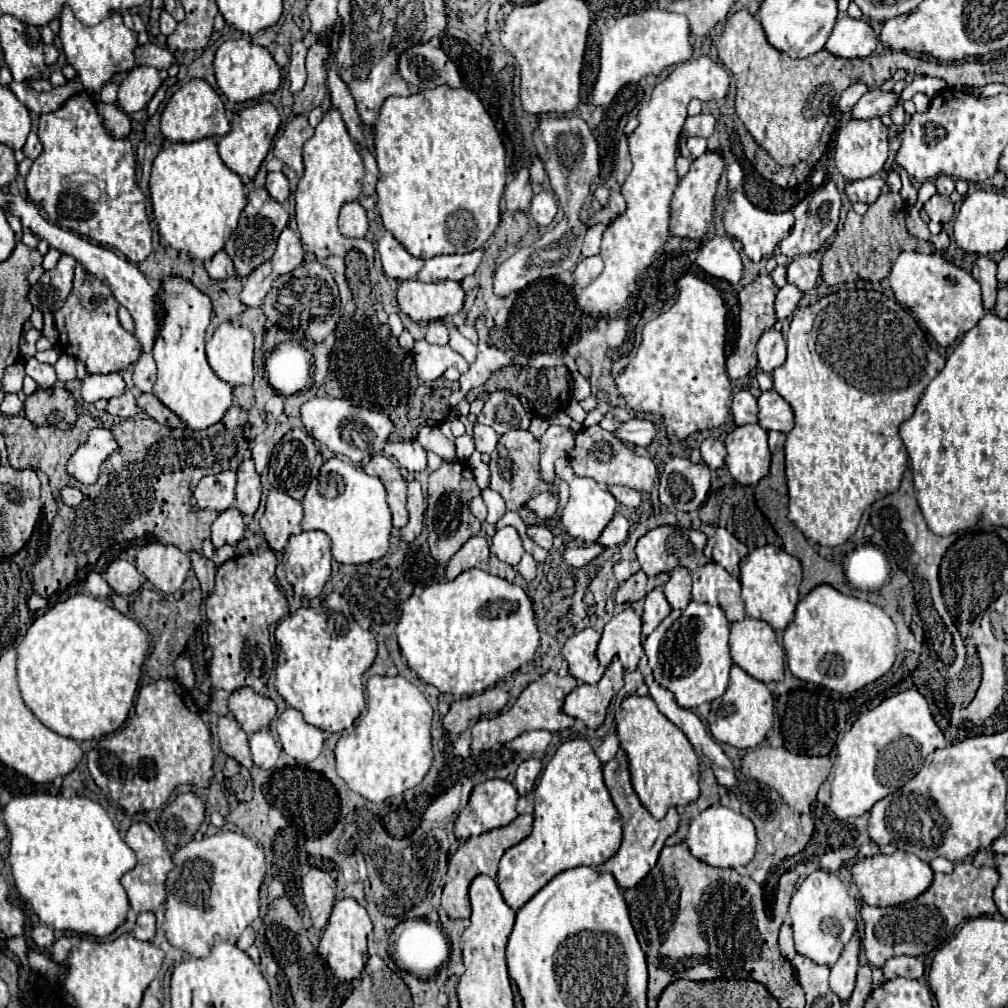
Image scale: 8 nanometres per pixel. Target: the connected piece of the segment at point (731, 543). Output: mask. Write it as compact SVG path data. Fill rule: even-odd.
M718 529L716 535L710 541L707 541L704 555L709 557L708 559L716 561L718 565L722 565L730 575L738 577L740 575L738 565L748 555L748 549L746 549L744 543L740 543L726 529Z

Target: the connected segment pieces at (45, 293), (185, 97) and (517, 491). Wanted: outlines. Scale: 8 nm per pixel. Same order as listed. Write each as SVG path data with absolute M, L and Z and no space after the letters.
M62 255L58 259L58 265L50 271L46 271L40 281L30 287L28 301L34 309L40 309L42 313L54 313L60 309L72 289L72 277L74 277L76 259L70 259L70 255Z
M192 79L186 85L182 85L166 103L166 109L162 111L160 131L164 139L172 143L192 143L206 137L222 137L230 131L230 123L226 119L226 109L218 93L202 79Z
M514 429L500 437L496 451L490 455L488 467L490 467L490 489L502 495L502 499L506 501L506 509L518 511L530 497L542 491L554 491L558 495L558 483L546 483L540 477L538 463L540 463L540 445L530 431Z

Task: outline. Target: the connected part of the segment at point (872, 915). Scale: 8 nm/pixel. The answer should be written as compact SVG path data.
M970 861L956 863L950 875L936 873L930 889L914 901L896 907L868 907L862 905L864 917L864 953L870 965L882 967L886 959L896 955L928 955L932 949L940 949L952 935L952 931L966 919L996 917L998 909L992 901L992 889L998 883L996 869L974 867Z

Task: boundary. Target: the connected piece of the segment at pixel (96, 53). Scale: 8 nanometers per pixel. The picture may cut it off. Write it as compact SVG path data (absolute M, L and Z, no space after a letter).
M66 5L60 15L60 41L68 63L78 71L84 91L90 95L98 93L104 87L104 83L110 81L114 75L128 73L136 67L134 63L134 47L138 47L136 33L124 27L120 13L106 17L94 27L86 27L74 17L70 7Z

